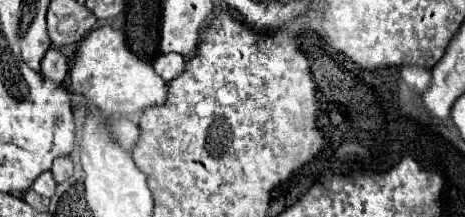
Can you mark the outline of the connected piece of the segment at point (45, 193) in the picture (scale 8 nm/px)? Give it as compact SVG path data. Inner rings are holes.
M52 171L42 173L42 175L38 177L38 181L34 181L32 189L34 189L36 193L40 193L42 197L52 197L52 195L54 195L54 189L56 189L56 181L54 181L54 177L52 177Z

